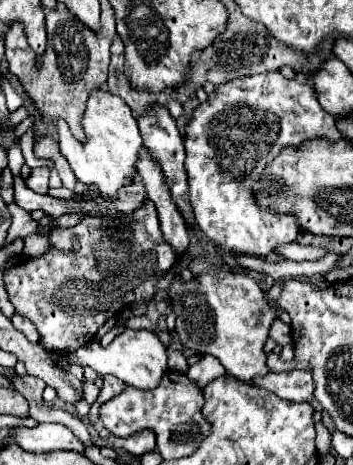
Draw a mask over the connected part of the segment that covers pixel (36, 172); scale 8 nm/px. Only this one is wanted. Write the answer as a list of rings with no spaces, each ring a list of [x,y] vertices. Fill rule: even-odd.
[[[36,167],[30,171],[30,177],[26,179],[26,187],[36,193],[48,193],[48,167]]]

